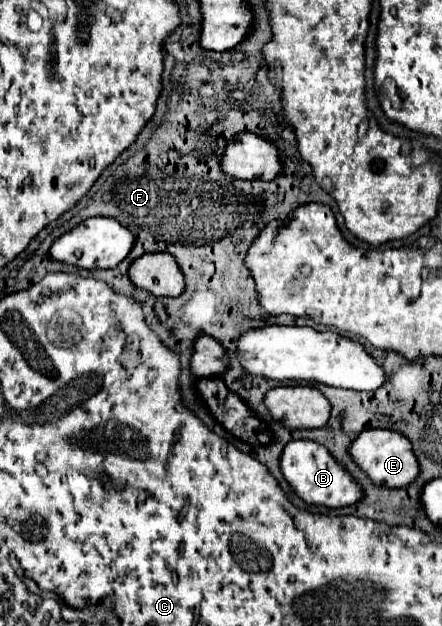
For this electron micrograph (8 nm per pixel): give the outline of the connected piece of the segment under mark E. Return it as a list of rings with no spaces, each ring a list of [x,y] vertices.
[[[364,430],[350,446],[350,454],[354,462],[372,478],[374,484],[378,486],[388,486],[388,488],[402,488],[412,484],[418,474],[420,466],[416,460],[416,454],[412,450],[412,442],[398,430]]]

